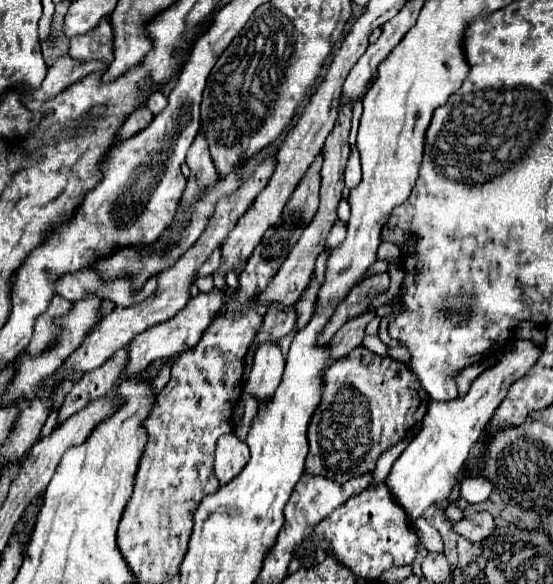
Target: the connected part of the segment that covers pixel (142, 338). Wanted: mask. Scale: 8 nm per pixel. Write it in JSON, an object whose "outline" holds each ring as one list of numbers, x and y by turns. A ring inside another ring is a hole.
{"outline":[[211,290,207,294,199,294,195,298,191,298,187,302,187,306,183,310,177,312,177,316,173,316,171,320,165,320,145,332,141,332,137,338,133,338,133,342,129,344,129,366,123,370,121,378,129,376,129,374,139,374,141,370,145,370,149,366,149,362,155,362,157,358,169,358,177,352,185,352,189,348,193,348,199,338,201,332,209,326,209,320,213,320,213,316,217,314,217,310,225,301,225,290]]}

